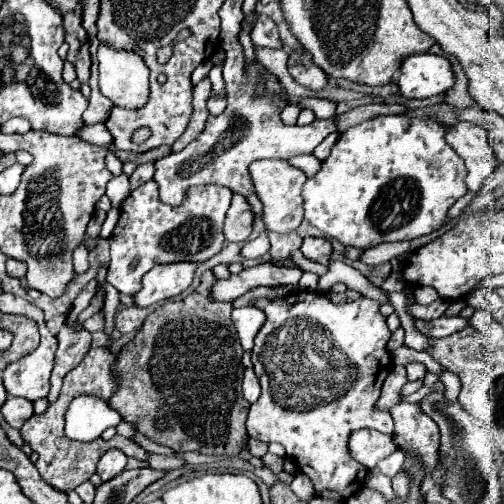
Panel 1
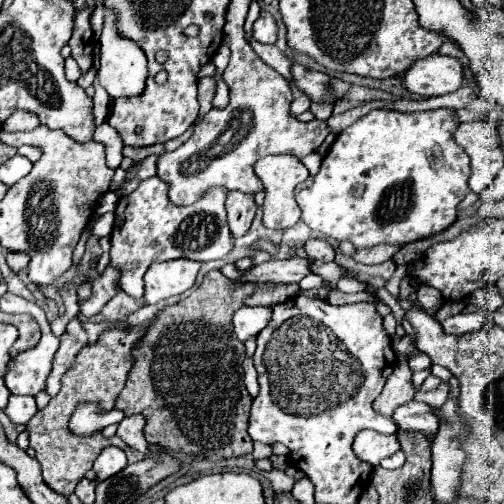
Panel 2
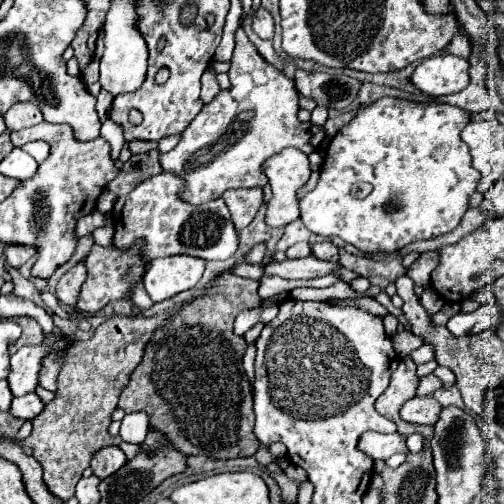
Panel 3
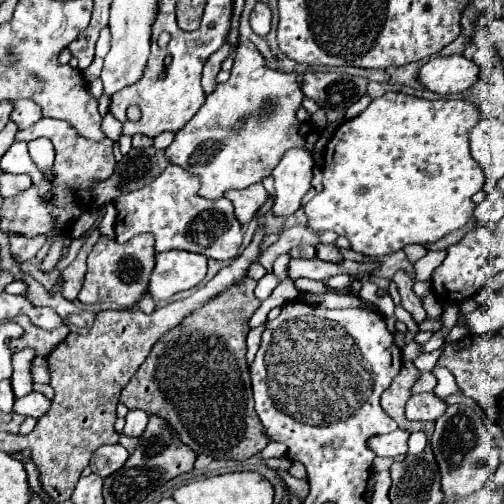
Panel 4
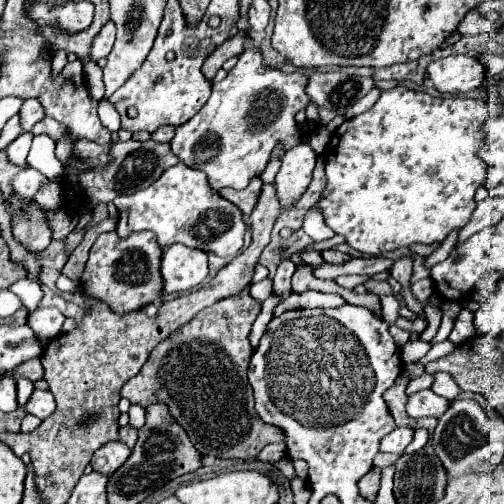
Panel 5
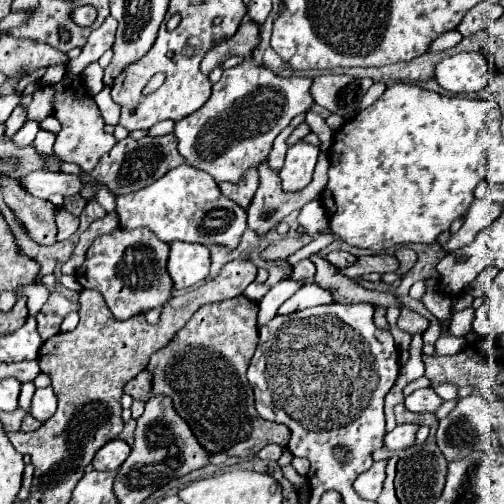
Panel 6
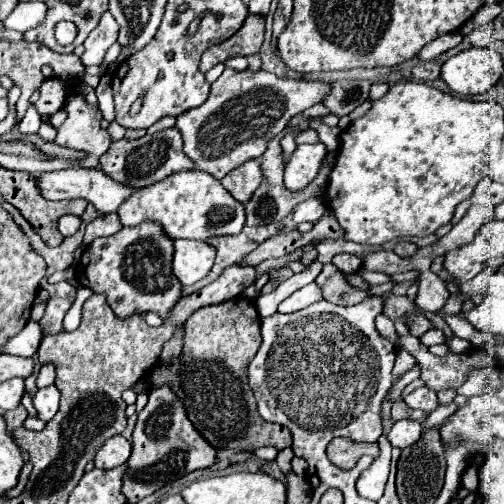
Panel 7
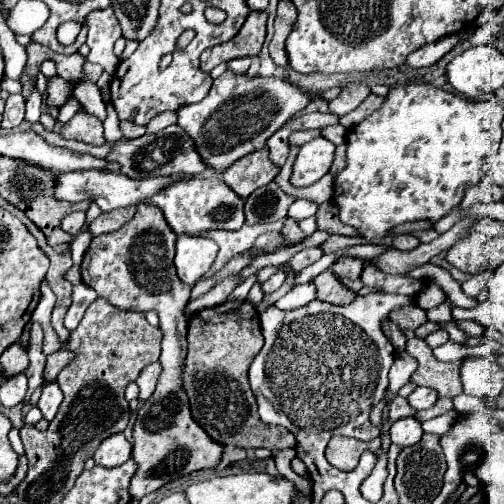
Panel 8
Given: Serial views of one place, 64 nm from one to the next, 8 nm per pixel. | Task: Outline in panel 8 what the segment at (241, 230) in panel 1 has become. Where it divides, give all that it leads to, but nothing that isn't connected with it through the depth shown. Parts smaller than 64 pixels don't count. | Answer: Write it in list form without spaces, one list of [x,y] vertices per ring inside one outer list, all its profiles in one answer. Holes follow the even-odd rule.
[[[268,146],[260,148],[260,152],[250,152],[244,160],[236,160],[232,168],[222,174],[222,180],[240,196],[248,198],[256,188],[272,182],[280,172],[280,166],[272,164]]]

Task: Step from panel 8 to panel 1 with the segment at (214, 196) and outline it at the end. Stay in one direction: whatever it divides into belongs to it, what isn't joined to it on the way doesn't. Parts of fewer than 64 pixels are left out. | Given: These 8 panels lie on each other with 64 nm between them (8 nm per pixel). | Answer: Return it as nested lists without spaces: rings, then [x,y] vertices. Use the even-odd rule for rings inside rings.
[[[144,182],[120,206],[118,224],[110,236],[108,284],[118,292],[134,296],[142,288],[142,276],[156,264],[168,262],[204,262],[216,256],[224,240],[224,216],[230,206],[232,192],[224,186],[200,186],[188,192],[188,200],[180,206],[168,206],[160,200],[158,184]]]

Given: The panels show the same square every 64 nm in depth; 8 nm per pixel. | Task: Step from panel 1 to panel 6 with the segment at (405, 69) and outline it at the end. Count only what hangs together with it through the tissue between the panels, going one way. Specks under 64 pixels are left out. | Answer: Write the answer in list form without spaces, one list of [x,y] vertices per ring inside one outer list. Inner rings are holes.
[[[462,52],[442,60],[436,66],[436,80],[452,94],[480,92],[494,76],[496,72],[490,70],[484,52]]]

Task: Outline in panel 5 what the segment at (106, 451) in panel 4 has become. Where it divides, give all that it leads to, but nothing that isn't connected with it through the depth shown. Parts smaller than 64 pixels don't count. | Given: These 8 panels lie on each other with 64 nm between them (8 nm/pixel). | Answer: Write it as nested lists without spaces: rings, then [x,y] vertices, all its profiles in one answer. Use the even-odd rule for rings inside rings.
[[[116,440],[116,442],[108,442],[102,448],[98,448],[90,464],[96,472],[110,476],[128,460],[128,456],[130,456],[130,448],[124,442]]]

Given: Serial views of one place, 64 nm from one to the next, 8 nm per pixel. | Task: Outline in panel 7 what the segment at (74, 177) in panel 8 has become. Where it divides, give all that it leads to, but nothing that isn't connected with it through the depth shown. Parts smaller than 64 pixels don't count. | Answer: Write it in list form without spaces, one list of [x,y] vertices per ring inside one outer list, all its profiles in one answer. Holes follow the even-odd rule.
[[[68,168],[68,170],[58,170],[58,172],[46,172],[46,174],[38,176],[38,186],[40,186],[42,196],[48,200],[82,198],[86,202],[92,202],[98,208],[98,212],[102,212],[102,214],[116,212],[120,208],[120,204],[124,200],[128,200],[128,196],[132,196],[132,192],[138,192],[138,188],[128,188],[126,184],[116,184],[116,180],[112,180],[100,168]]]

